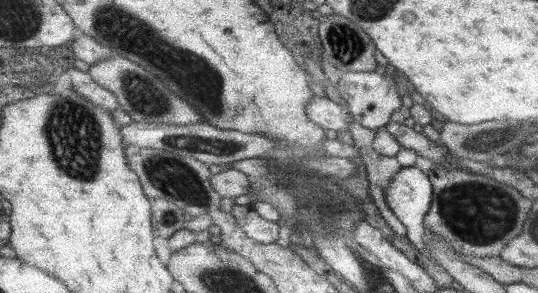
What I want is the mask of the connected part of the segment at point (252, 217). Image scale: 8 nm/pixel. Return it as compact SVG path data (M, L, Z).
M253 204L234 205L231 211L246 235L264 245L279 240L281 224L265 220L253 207Z

